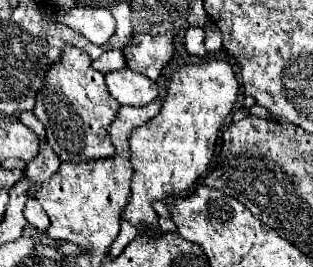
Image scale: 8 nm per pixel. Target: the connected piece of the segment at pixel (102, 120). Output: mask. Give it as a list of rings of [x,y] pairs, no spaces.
[[[64,46],[60,60],[52,64],[44,76],[44,88],[36,94],[36,106],[32,112],[44,124],[46,140],[60,160],[82,162],[114,156],[114,146],[106,126],[114,120],[118,108],[120,104],[108,96],[104,74],[92,68],[90,56],[76,46]]]

